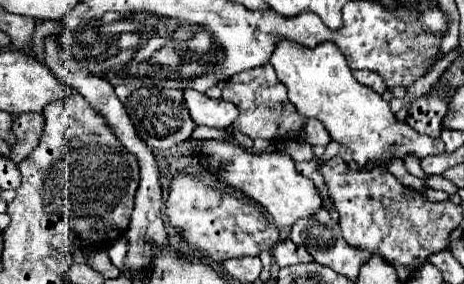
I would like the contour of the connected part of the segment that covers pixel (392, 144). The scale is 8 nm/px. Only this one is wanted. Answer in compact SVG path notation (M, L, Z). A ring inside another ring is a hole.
M280 41L270 63L276 69L278 79L286 85L288 101L296 107L296 111L304 117L322 121L334 141L352 149L352 157L360 167L374 159L404 159L408 153L414 153L420 159L444 153L444 143L440 139L420 135L410 125L398 123L388 101L354 79L344 55L336 49L336 45L332 45L332 41L316 45L316 49L300 49L300 45L292 45L292 41Z

